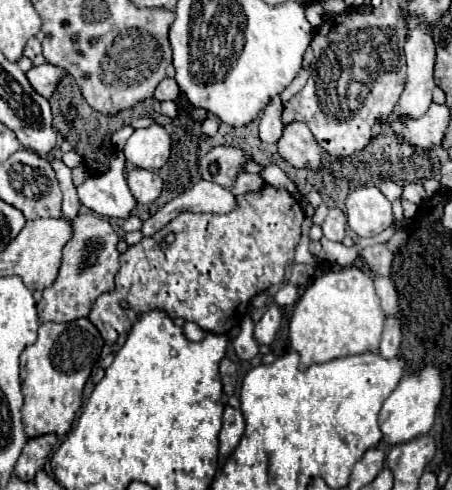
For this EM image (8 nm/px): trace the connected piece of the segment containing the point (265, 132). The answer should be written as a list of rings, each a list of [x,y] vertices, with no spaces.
[[[281,94],[273,96],[269,100],[269,106],[259,116],[259,136],[263,142],[277,142],[283,132],[283,122],[281,122],[281,112],[283,112],[283,102]]]

